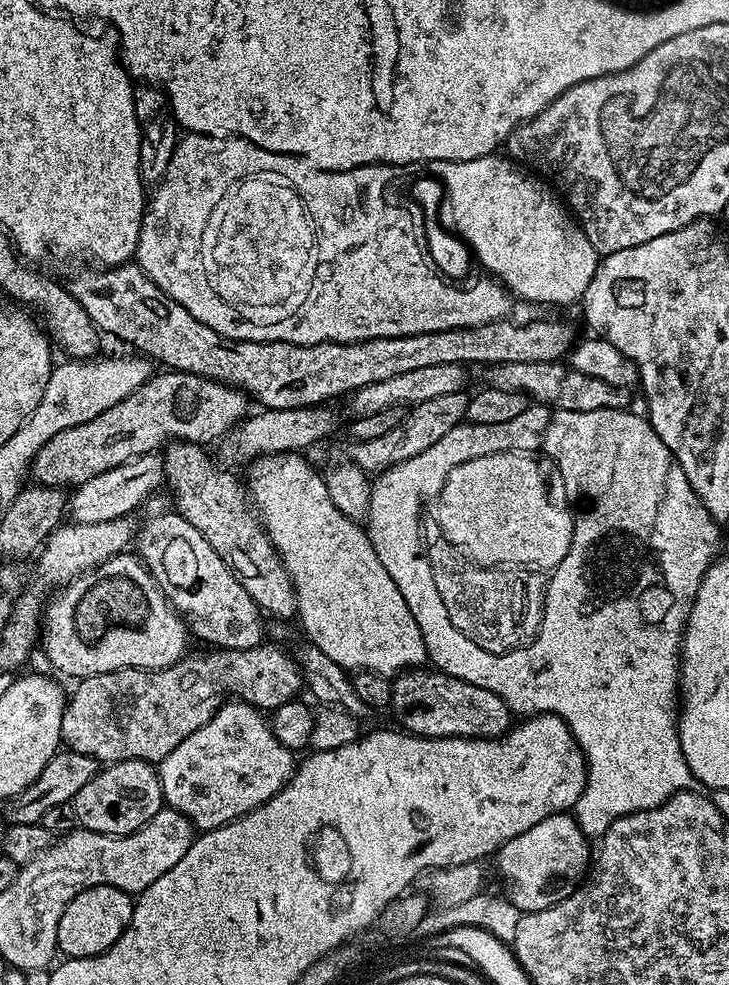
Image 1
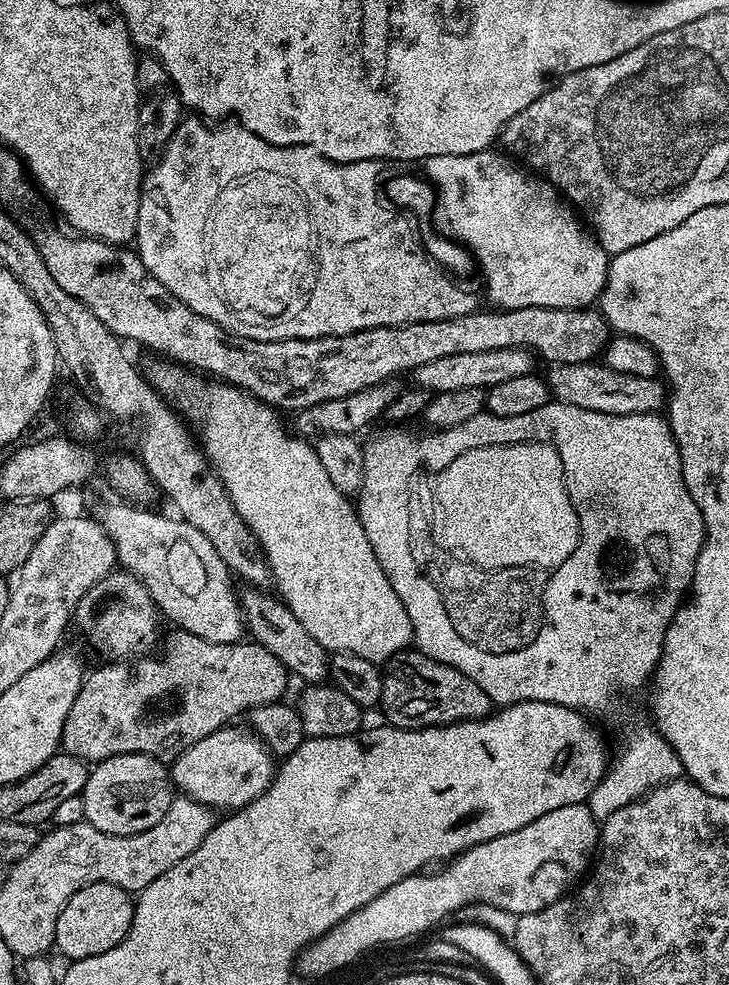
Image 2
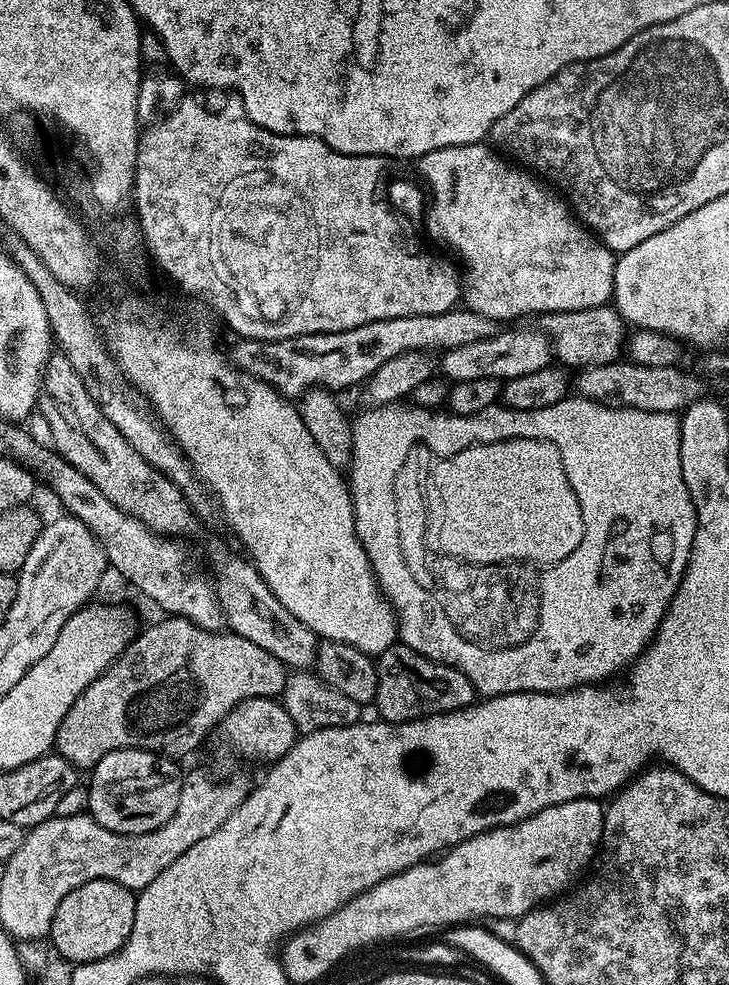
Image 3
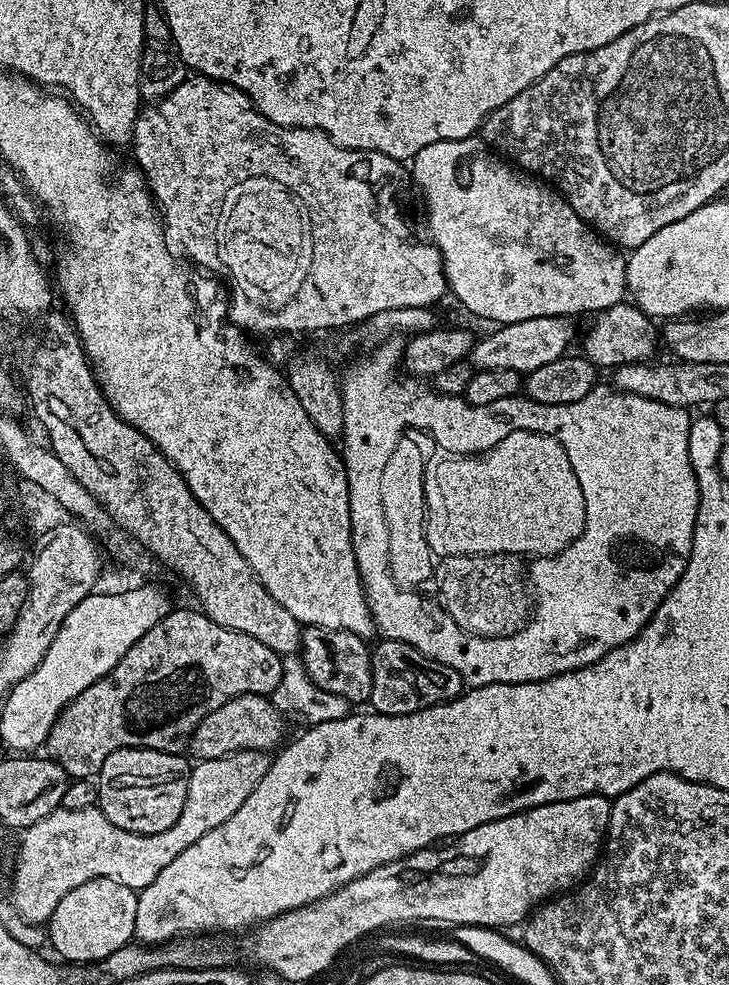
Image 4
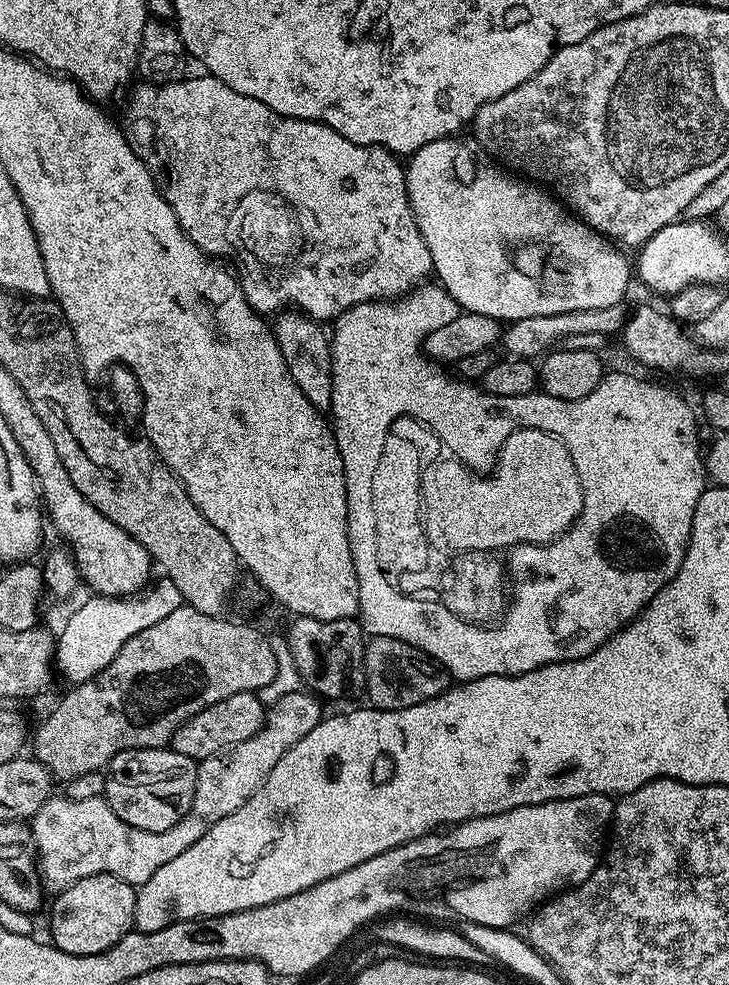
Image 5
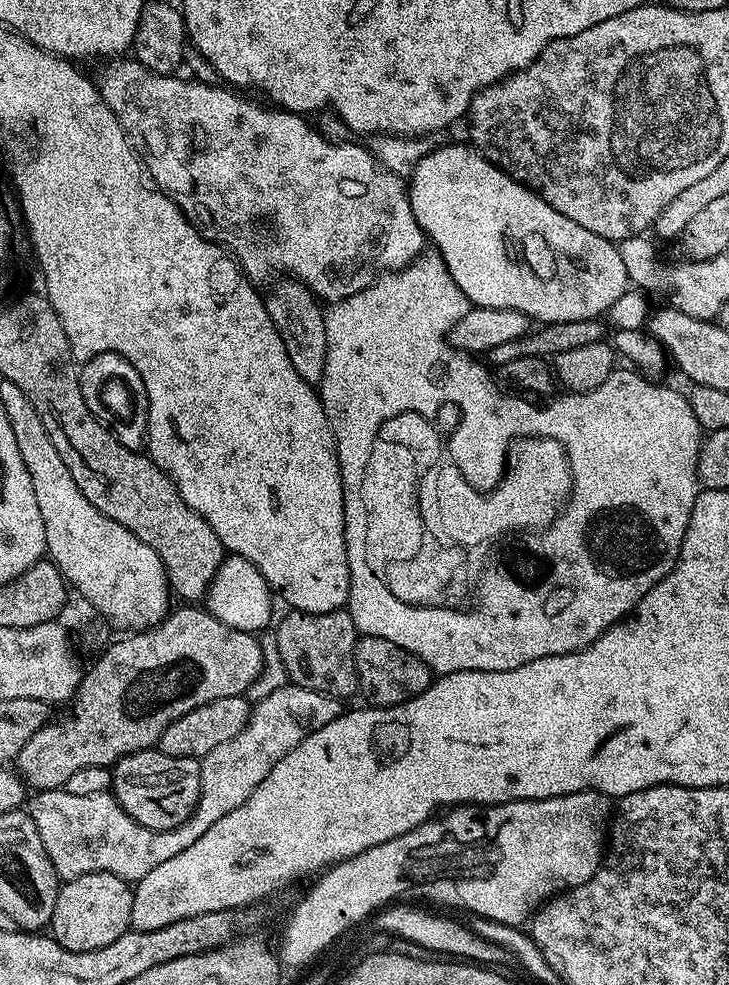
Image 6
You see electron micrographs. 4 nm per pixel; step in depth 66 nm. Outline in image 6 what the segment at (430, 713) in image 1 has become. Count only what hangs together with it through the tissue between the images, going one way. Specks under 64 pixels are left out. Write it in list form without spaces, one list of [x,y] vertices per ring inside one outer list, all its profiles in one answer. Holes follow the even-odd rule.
[[[361,635],[354,650],[354,666],[360,683],[358,692],[365,696],[369,705],[378,708],[389,708],[406,702],[410,697],[422,694],[429,688],[434,679],[431,668],[416,656],[410,655],[402,644],[386,642],[386,638]]]

